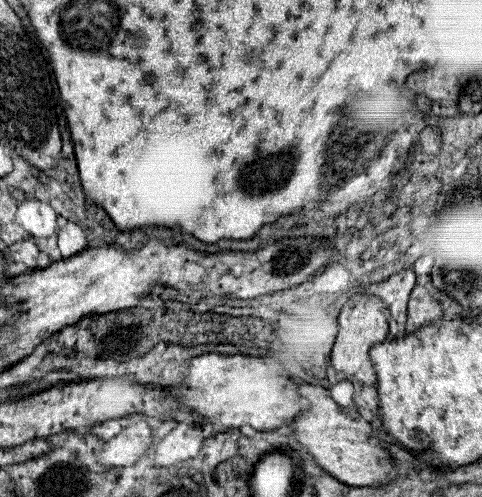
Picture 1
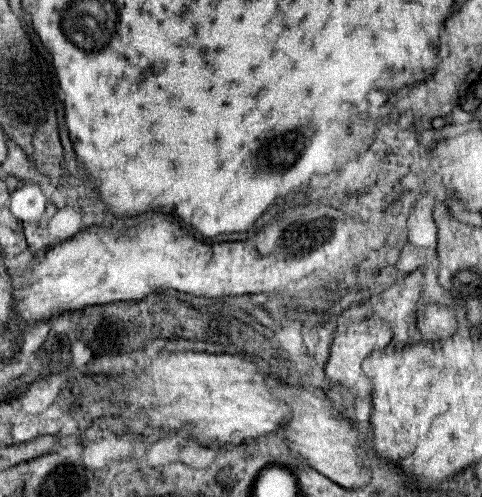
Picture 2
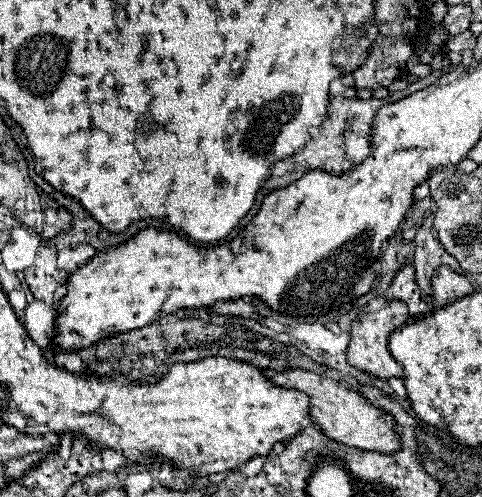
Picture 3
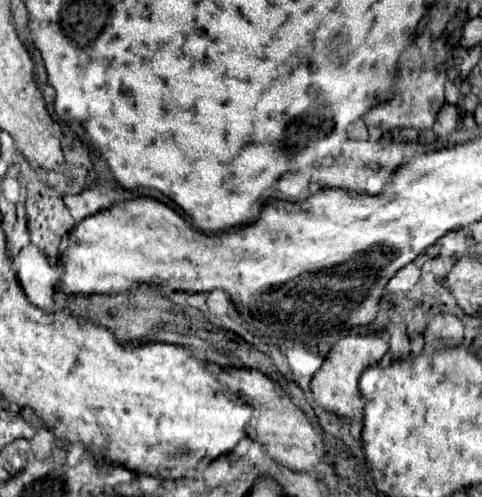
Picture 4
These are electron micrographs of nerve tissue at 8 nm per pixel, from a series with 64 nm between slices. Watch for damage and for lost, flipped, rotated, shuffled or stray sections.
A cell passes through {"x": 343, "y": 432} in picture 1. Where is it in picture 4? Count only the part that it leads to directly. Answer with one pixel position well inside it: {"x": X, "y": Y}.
{"x": 281, "y": 428}

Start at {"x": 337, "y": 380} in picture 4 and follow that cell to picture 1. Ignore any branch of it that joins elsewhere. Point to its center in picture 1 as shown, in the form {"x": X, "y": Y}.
{"x": 363, "y": 319}

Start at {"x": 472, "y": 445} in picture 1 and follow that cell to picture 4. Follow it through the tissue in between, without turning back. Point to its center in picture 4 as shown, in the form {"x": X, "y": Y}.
{"x": 431, "y": 430}

